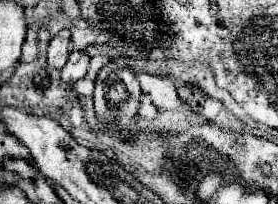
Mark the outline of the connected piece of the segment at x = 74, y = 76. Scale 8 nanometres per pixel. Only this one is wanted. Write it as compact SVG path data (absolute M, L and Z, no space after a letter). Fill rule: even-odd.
M71 52L67 64L61 68L61 82L67 84L77 82L87 74L87 68L89 68L89 56L85 52Z

